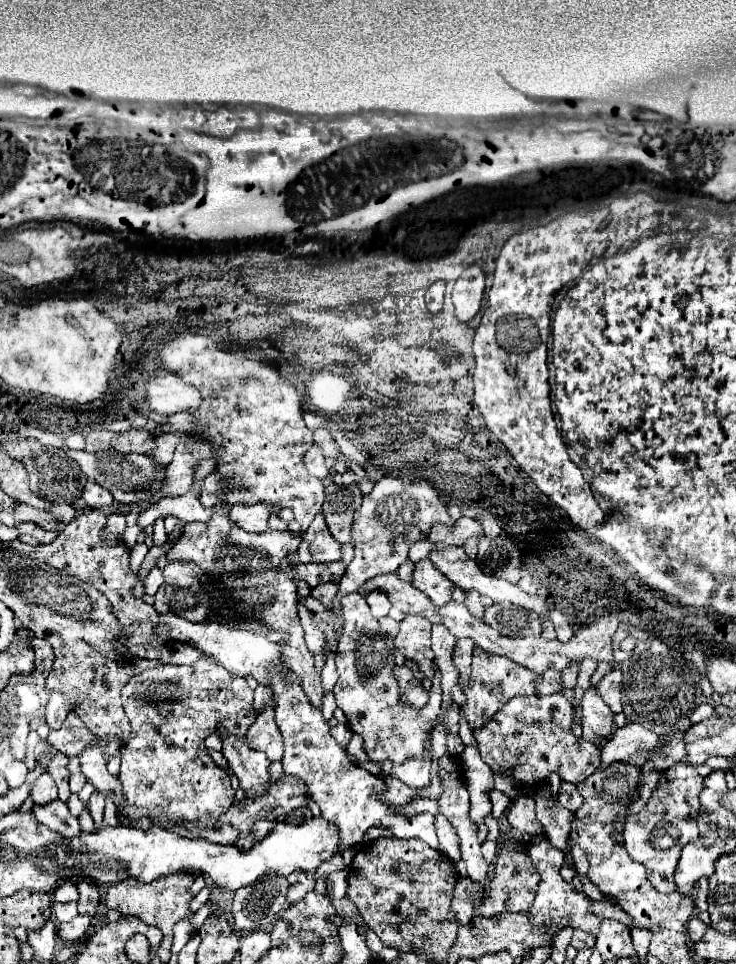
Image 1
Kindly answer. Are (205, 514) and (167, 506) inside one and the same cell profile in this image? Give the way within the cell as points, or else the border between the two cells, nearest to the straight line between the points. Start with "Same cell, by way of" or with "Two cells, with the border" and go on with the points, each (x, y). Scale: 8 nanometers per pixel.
Same cell, by way of (186, 512)

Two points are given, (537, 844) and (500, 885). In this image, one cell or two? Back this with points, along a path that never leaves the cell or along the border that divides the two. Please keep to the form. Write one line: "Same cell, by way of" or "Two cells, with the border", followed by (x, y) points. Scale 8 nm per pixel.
Two cells, with the border (522, 841), (525, 854), (531, 859), (533, 866), (539, 873), (536, 896), (526, 914)

